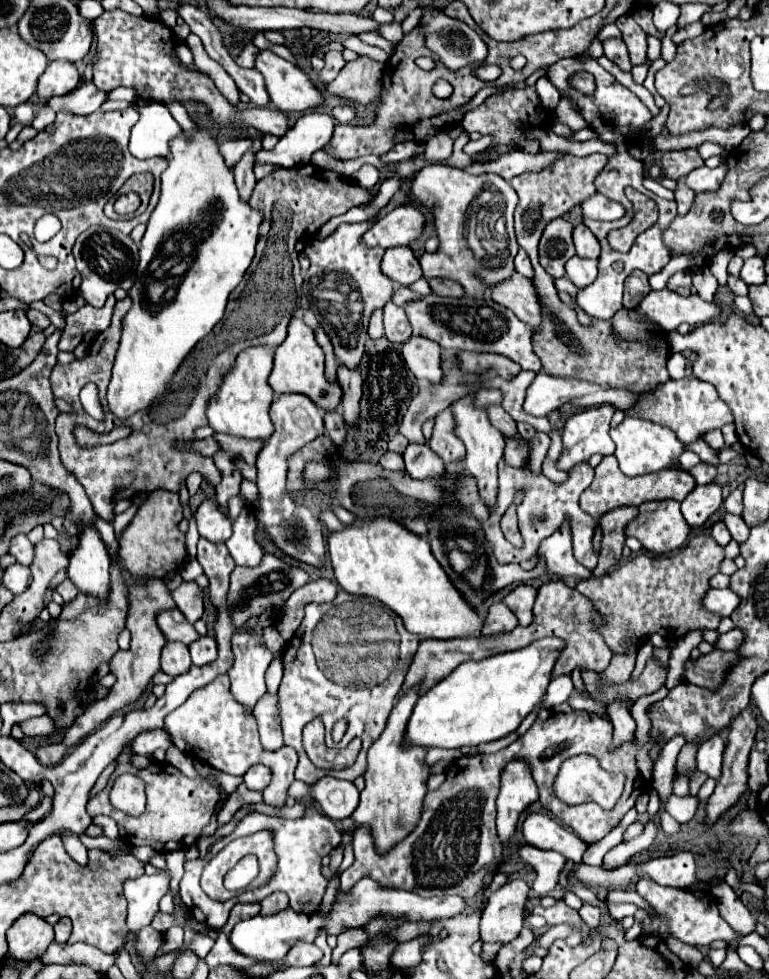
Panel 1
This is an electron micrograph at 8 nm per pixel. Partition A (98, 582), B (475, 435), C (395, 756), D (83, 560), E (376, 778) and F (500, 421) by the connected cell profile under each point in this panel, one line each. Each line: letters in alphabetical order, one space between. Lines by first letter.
A D
B
C E
F

